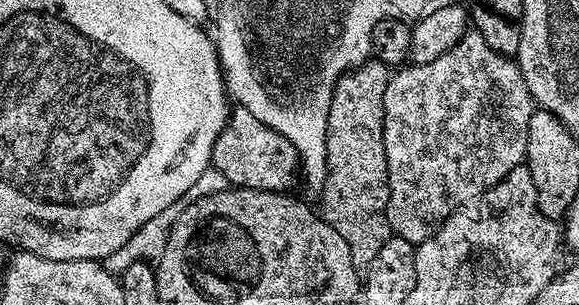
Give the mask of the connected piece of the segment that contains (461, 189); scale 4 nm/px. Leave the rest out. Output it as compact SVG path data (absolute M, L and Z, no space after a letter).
M475 31L465 32L462 39L434 63L422 63L421 65L409 64L407 67L400 67L389 76L386 95L384 96L384 146L386 147L386 167L388 168L388 227L395 236L406 239L411 245L422 244L427 237L439 229L455 209L459 209L468 201L474 201L484 194L485 189L491 185L497 185L505 175L514 167L518 167L526 155L526 131L530 125L530 115L534 111L534 102L530 91L524 82L524 76L519 65L511 57L504 57L482 35Z

